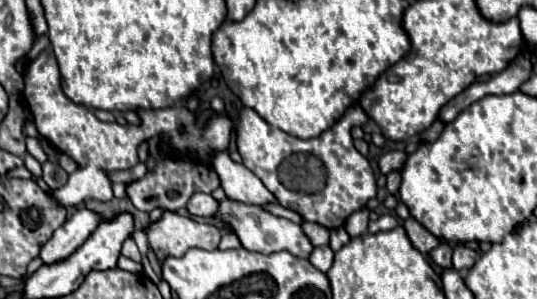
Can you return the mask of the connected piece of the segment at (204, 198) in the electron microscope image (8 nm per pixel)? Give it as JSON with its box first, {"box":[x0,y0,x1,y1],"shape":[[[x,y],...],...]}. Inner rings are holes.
{"box":[186,193,218,217],"shape":[[[194,193],[186,207],[196,217],[214,217],[214,215],[218,215],[218,201],[208,193]]]}

